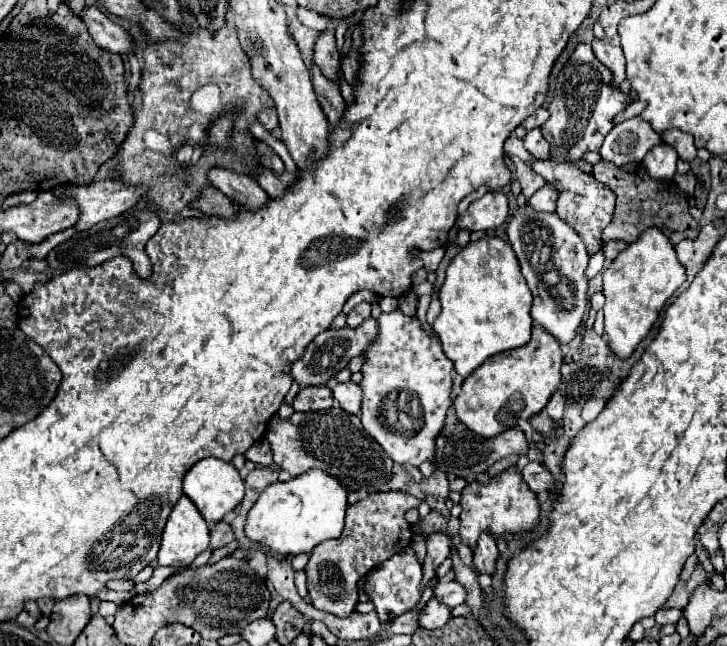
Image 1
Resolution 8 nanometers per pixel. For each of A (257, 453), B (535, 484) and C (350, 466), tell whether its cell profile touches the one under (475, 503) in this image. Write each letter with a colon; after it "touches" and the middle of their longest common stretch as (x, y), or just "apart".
A: apart
B: touches (528, 485)
C: apart

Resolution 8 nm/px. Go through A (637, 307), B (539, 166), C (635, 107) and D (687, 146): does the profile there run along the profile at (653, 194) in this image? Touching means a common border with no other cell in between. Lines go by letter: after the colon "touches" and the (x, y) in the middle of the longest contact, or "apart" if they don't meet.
A: touches (651, 228)
B: touches (614, 204)
C: apart
D: apart

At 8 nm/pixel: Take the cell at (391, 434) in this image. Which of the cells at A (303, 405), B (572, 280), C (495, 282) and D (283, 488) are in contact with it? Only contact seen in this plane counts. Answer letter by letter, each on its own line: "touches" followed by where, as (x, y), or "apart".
A: apart
B: apart
C: touches (444, 353)
D: apart

